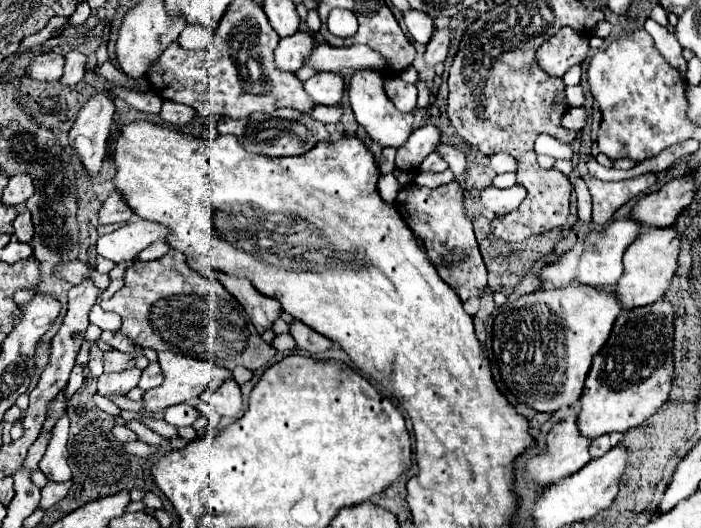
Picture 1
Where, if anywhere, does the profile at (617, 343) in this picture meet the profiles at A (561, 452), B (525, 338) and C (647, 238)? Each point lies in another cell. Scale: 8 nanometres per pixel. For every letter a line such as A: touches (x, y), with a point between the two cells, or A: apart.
A: touches (580, 430)
B: touches (595, 355)
C: touches (643, 305)

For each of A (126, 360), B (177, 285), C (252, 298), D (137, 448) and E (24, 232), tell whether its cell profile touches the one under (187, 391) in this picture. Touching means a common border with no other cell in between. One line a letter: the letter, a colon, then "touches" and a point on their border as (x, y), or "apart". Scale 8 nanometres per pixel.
A: apart
B: touches (196, 357)
C: apart
D: apart
E: apart

